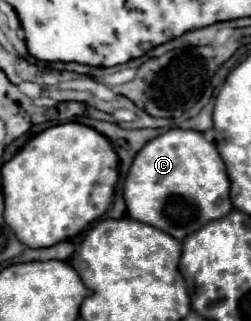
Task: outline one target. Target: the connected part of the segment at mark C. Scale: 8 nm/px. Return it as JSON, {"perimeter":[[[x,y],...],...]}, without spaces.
{"perimeter":[[[169,129],[151,139],[135,155],[125,179],[123,199],[131,219],[157,227],[179,241],[199,231],[209,221],[223,219],[233,209],[229,179],[219,151],[203,133],[185,129]]]}

